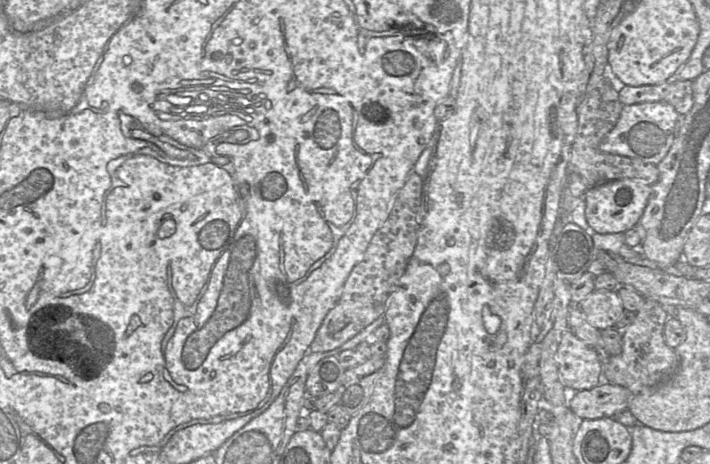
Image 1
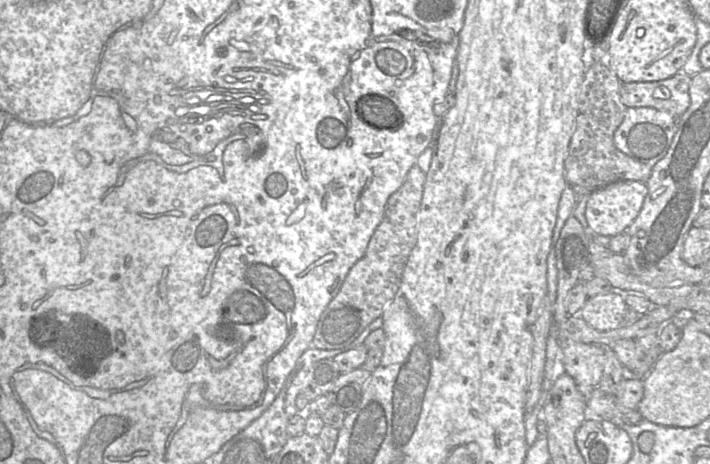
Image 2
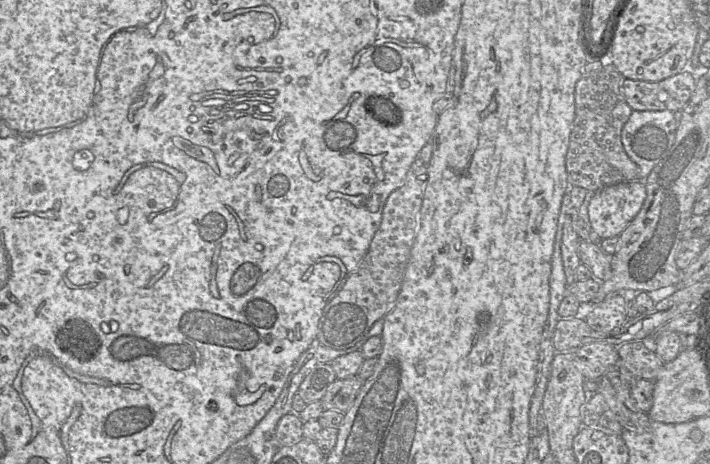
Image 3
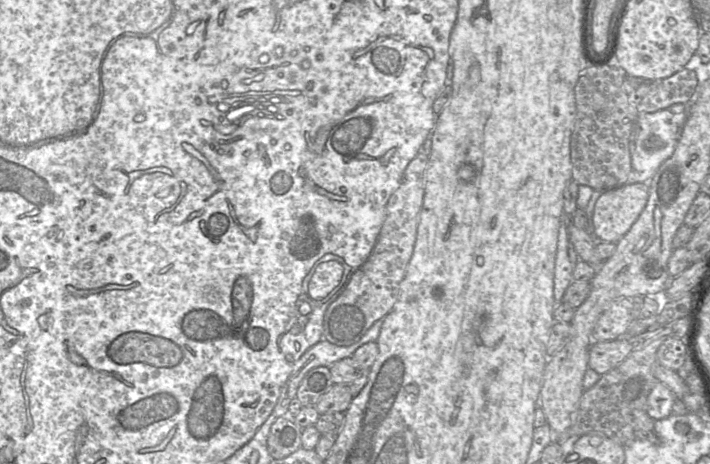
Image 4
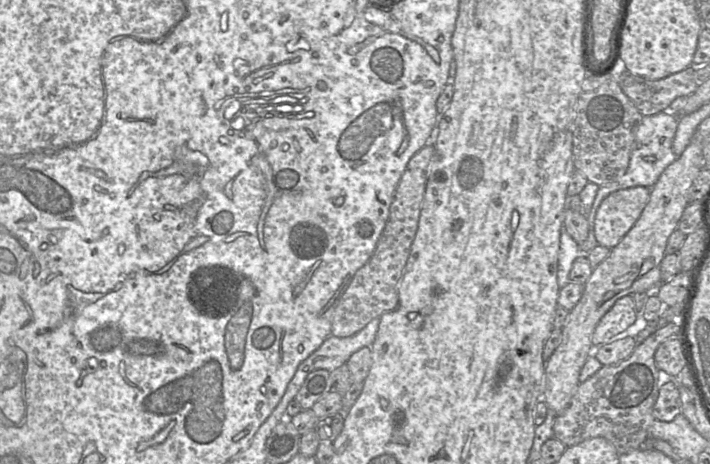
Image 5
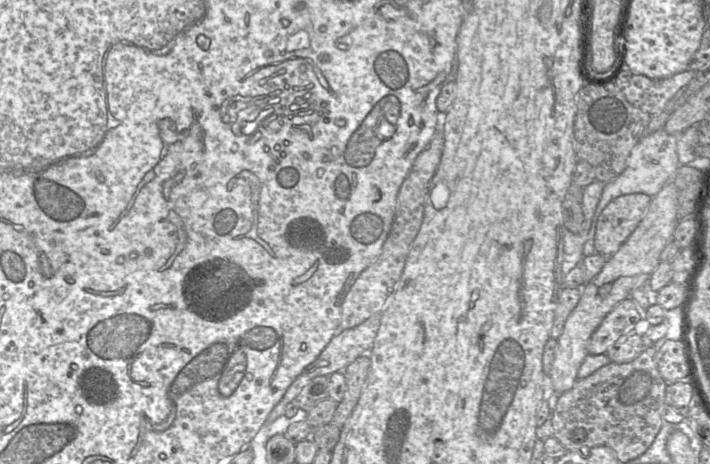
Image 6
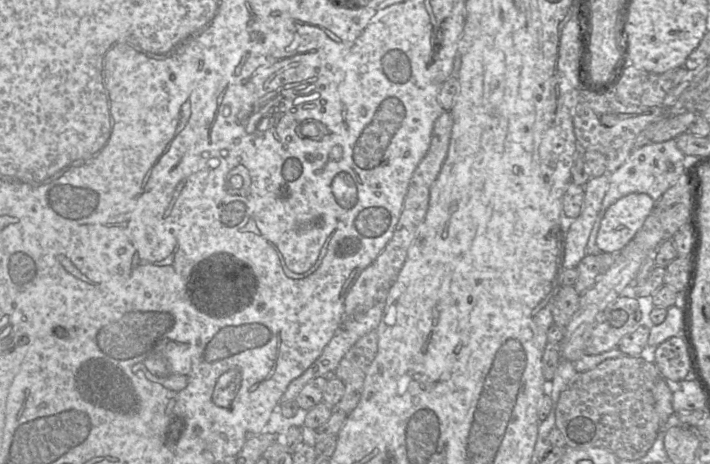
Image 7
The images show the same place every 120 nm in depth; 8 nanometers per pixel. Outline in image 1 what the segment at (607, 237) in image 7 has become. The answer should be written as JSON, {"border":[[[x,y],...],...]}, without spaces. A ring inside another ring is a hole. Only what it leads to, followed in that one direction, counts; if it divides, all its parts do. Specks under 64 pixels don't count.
{"border":[[[618,179],[589,187],[584,193],[585,216],[590,227],[600,234],[625,233],[639,224],[640,218],[651,194],[651,186],[635,179]]]}

